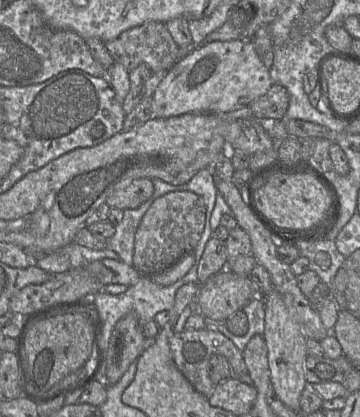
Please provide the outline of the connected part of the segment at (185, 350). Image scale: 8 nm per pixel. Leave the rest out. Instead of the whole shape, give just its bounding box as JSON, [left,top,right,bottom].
[170,327,248,399]

